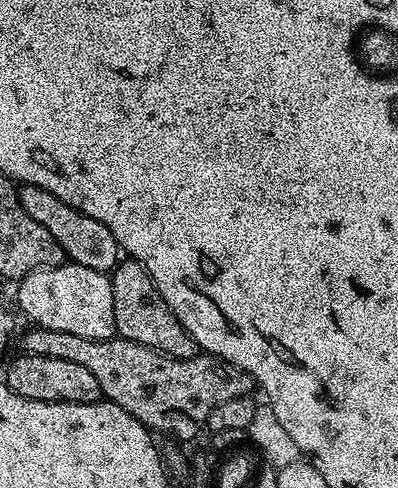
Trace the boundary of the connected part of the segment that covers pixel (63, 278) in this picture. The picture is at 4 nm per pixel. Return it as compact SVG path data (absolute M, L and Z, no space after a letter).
M65 262L56 268L37 268L19 281L16 300L35 327L78 334L78 338L110 340L116 336L112 281L105 273Z

